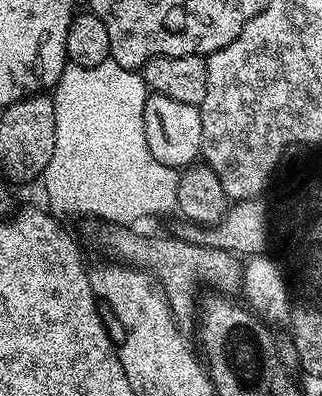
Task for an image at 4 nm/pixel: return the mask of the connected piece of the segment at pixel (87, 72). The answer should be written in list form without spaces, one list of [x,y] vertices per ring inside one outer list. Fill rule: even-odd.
[[[112,58],[97,67],[66,64],[51,93],[55,103],[55,146],[41,176],[52,215],[66,219],[71,215],[95,214],[102,222],[127,227],[145,217],[176,210],[180,174],[155,159],[147,144],[143,107],[148,94],[144,76],[136,70],[120,67]]]

